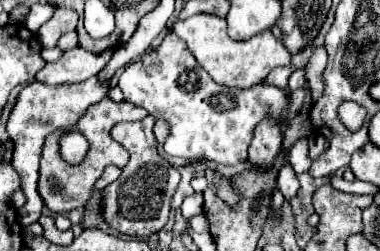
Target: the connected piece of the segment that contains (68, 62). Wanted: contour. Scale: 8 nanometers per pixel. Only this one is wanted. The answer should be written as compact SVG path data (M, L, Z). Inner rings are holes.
M71 48L65 50L63 56L57 62L45 64L35 80L47 84L47 86L59 86L59 84L75 84L83 82L91 76L95 76L109 60L113 52L103 52L103 54L93 54L83 48Z

